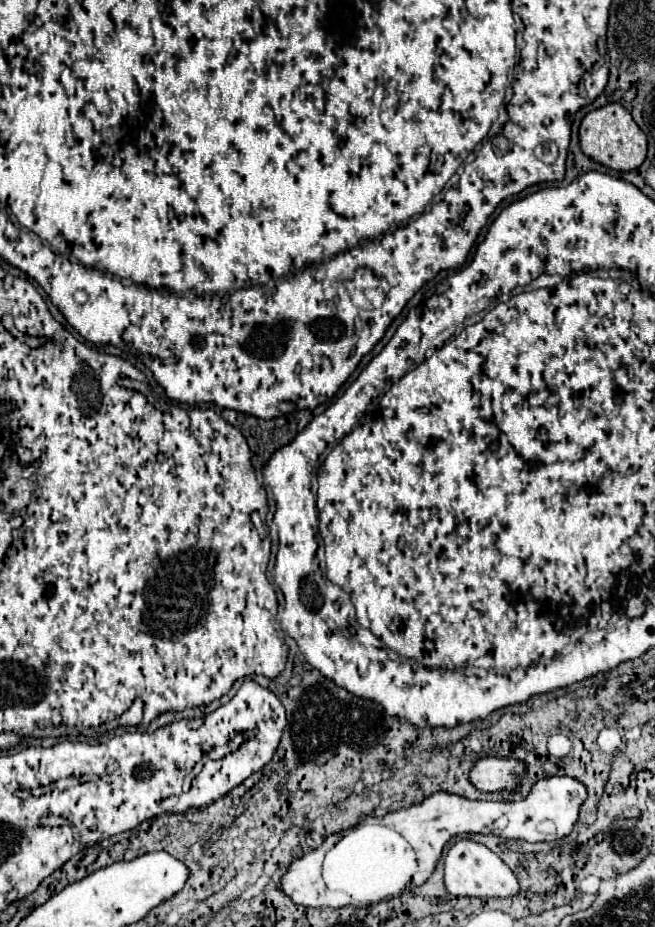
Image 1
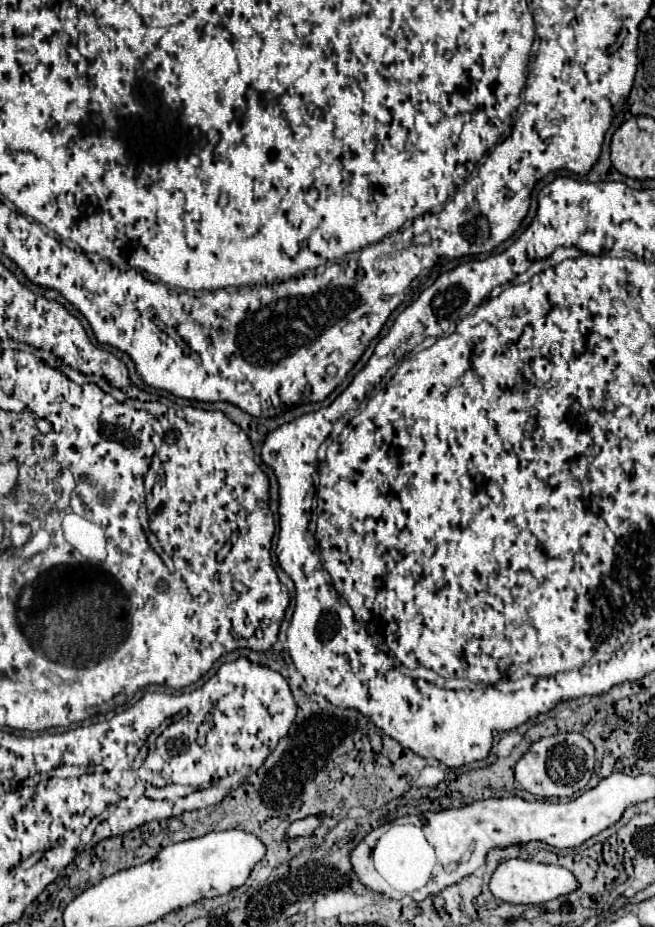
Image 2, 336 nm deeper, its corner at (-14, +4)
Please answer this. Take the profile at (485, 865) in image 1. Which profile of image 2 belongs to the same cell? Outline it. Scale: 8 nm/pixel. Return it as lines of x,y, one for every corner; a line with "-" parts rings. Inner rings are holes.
510,858
510,860
498,862
488,888
496,898
500,898
508,904
534,906
534,904
542,904
542,902
554,900
558,896
564,896
564,894
576,890
576,878
572,876
572,872
568,872
562,866
540,864
540,862
522,860
522,858

